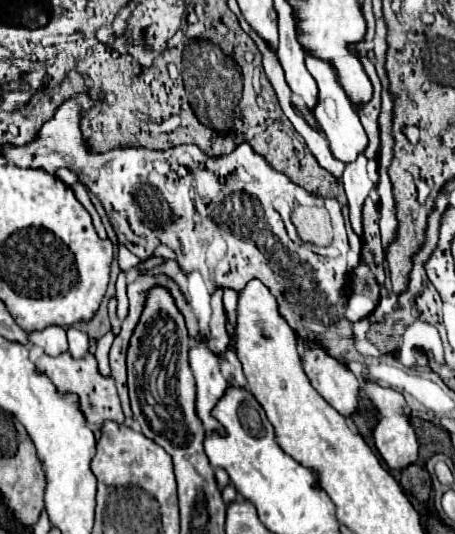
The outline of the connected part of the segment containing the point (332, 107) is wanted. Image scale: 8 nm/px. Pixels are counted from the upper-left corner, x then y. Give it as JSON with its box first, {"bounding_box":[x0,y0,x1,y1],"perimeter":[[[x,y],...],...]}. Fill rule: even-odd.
{"bounding_box":[304,53,368,163],"perimeter":[[[306,53],[304,63],[318,85],[318,99],[316,99],[312,113],[328,141],[330,153],[334,159],[338,159],[342,163],[352,163],[358,157],[358,153],[364,151],[364,147],[368,143],[368,137],[358,119],[358,113],[352,109],[352,103],[348,101],[348,97],[344,97],[344,89],[340,89],[340,83],[336,81],[336,73],[332,73],[332,65],[328,65],[326,61],[320,61],[318,57],[312,57],[312,53]]]}

